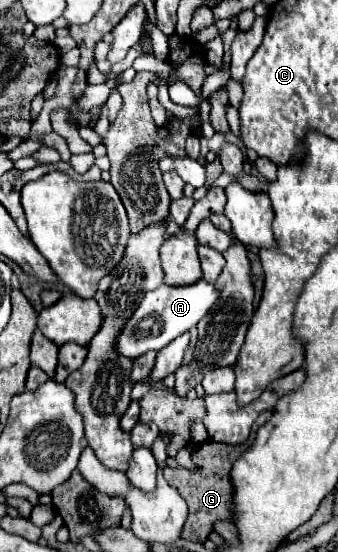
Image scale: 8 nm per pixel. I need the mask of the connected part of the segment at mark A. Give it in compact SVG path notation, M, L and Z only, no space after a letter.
M200 278L188 286L160 284L156 290L152 290L144 296L136 314L124 326L124 330L116 342L118 350L130 358L138 358L138 356L146 354L148 350L156 350L156 352L162 350L176 336L194 328L204 318L204 314L210 310L210 306L218 300L218 296L220 296L220 290L216 288L216 284L206 282L204 278Z

